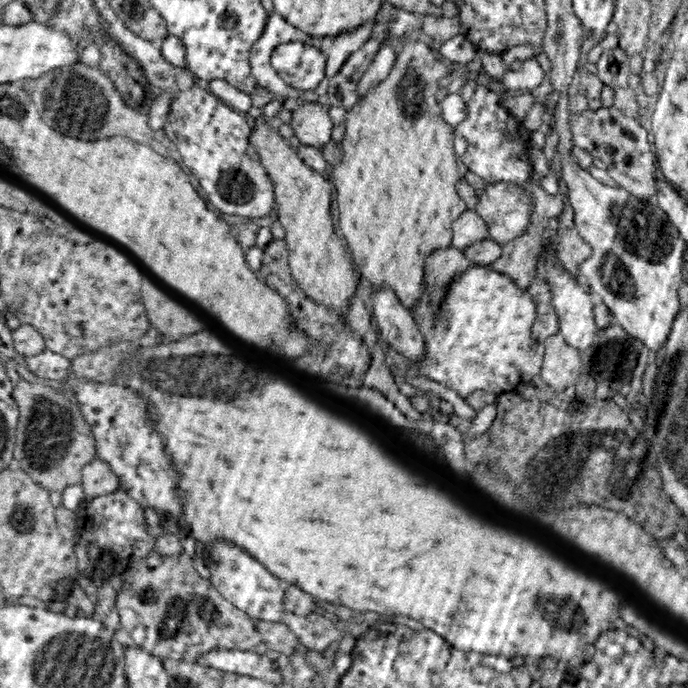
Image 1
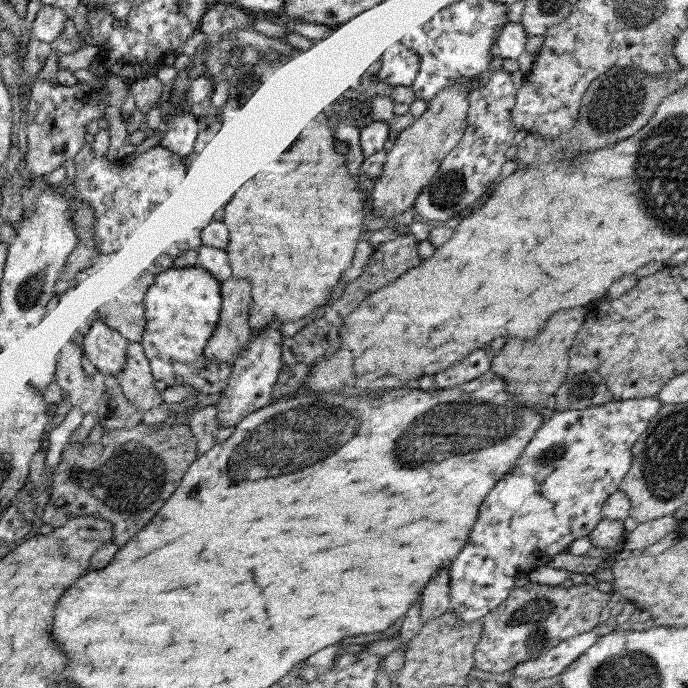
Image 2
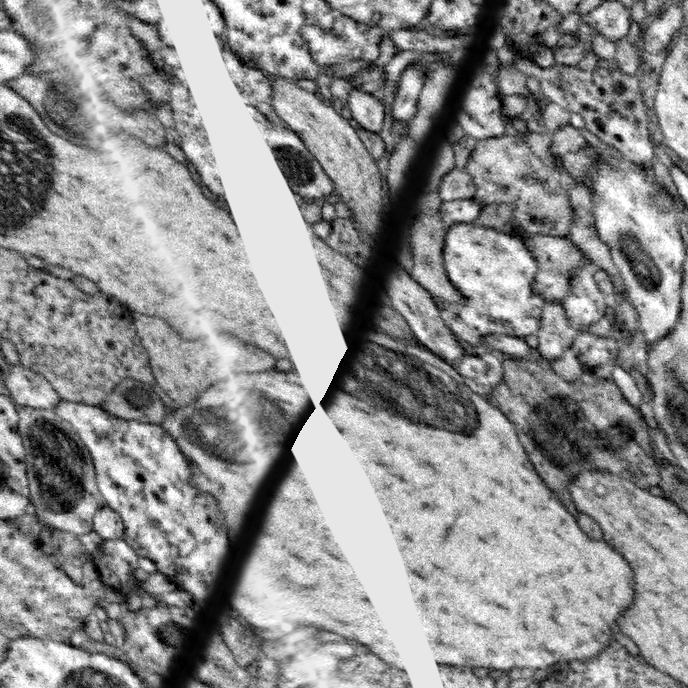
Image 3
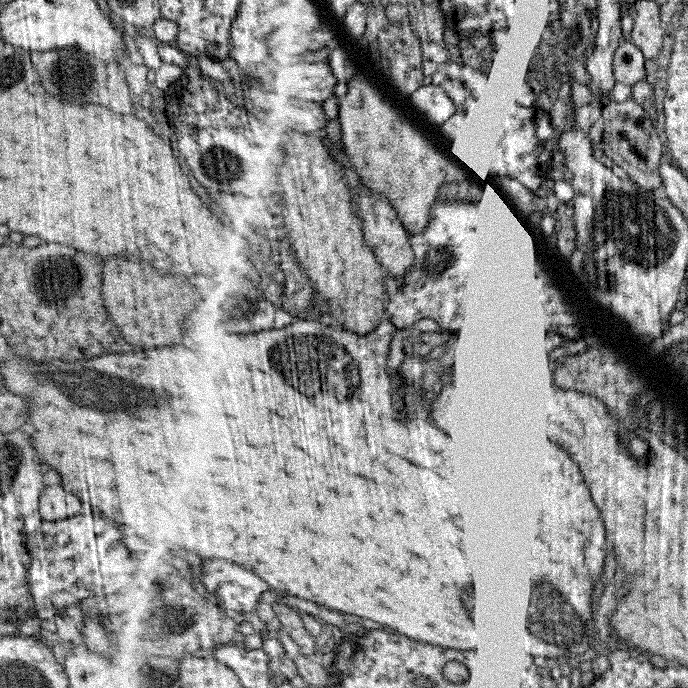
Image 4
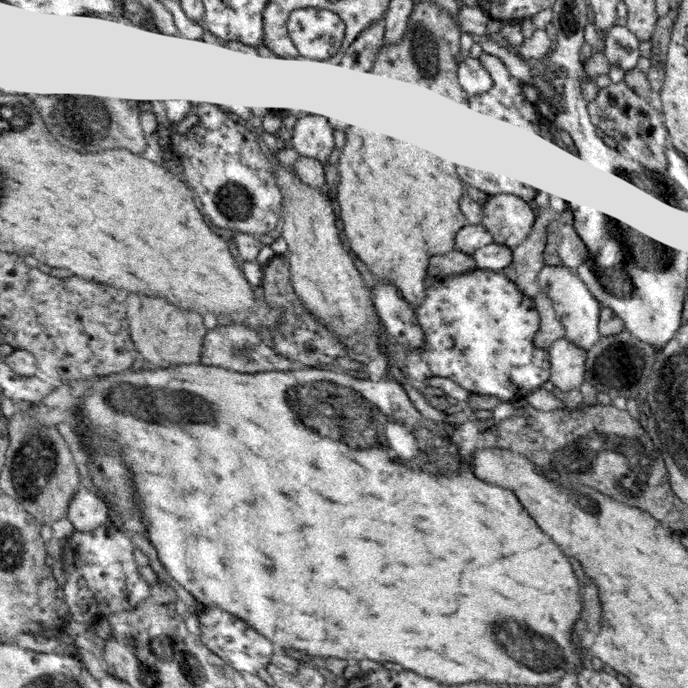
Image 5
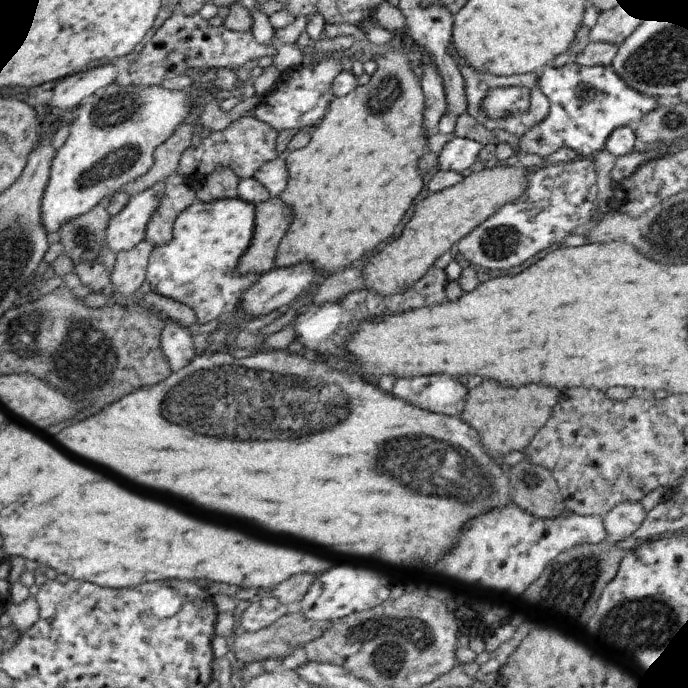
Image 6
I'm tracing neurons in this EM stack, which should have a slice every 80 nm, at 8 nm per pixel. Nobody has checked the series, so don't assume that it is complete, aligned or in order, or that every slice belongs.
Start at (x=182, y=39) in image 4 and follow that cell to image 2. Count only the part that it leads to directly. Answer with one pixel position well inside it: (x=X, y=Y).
(x=454, y=42)

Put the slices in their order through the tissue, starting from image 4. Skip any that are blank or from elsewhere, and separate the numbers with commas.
4, 5, 1, 6, 3, 2

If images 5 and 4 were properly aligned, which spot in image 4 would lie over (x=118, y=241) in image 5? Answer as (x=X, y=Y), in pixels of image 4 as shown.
(x=98, y=206)

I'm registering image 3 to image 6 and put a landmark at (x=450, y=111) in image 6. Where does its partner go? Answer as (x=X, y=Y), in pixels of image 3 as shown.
(x=394, y=73)

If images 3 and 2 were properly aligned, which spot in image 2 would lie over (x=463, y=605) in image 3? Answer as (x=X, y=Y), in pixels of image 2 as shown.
(x=223, y=637)

